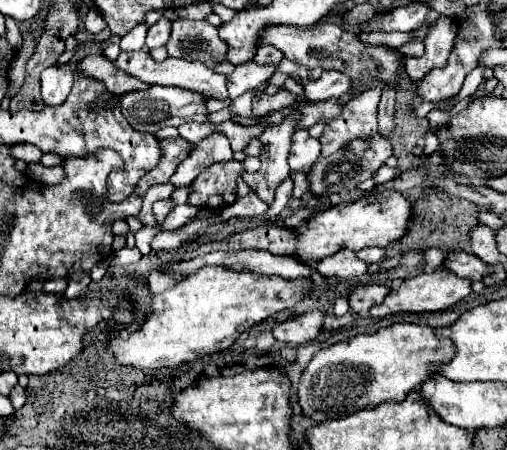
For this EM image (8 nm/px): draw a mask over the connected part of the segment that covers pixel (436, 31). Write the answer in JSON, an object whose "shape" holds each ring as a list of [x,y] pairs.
{"shape":[[[440,16],[430,24],[430,30],[424,38],[424,46],[426,46],[424,54],[418,58],[410,58],[410,56],[404,58],[404,70],[414,82],[424,78],[428,70],[444,66],[444,62],[448,60],[454,48],[456,32],[458,32],[458,22],[450,16]]]}

